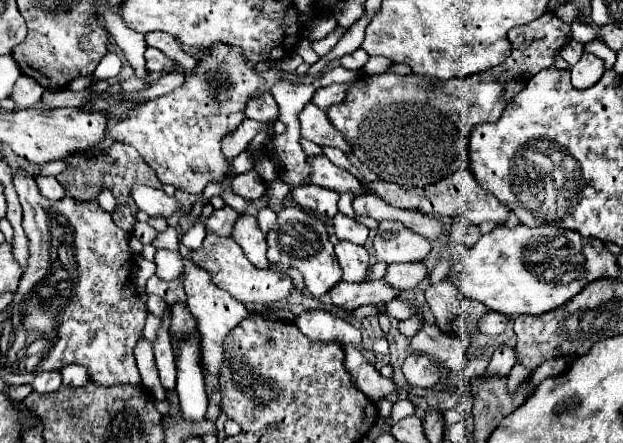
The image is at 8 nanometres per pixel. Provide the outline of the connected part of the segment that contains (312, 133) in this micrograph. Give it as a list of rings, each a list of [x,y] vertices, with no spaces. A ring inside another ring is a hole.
[[[307,103],[303,107],[303,111],[299,113],[299,121],[301,121],[303,139],[313,141],[319,147],[337,147],[345,155],[351,153],[351,147],[347,145],[343,135],[339,135],[339,131],[335,131],[335,127],[331,127],[323,109],[315,107],[313,103]]]

